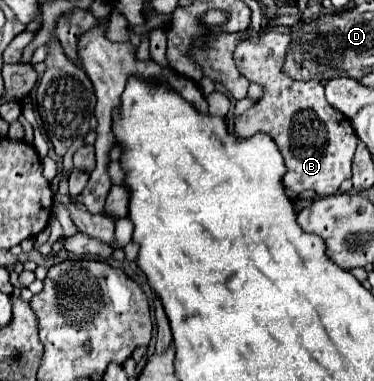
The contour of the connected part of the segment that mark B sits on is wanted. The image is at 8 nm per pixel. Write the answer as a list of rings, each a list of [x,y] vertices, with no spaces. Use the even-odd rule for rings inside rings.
[[[269,30],[267,34],[263,34],[257,44],[241,42],[237,46],[237,50],[233,54],[237,68],[251,82],[263,84],[265,94],[253,108],[249,108],[247,112],[243,112],[241,116],[235,118],[235,134],[241,138],[247,138],[247,136],[255,134],[257,130],[269,134],[277,142],[283,158],[285,158],[287,174],[285,174],[283,182],[285,182],[287,190],[291,190],[293,194],[301,194],[303,190],[315,190],[319,196],[329,196],[329,194],[335,194],[339,190],[339,184],[351,176],[351,158],[353,158],[353,152],[357,146],[357,136],[355,136],[351,122],[343,114],[339,114],[333,106],[329,106],[329,102],[325,100],[325,94],[323,94],[323,84],[319,80],[299,82],[283,72],[283,64],[285,64],[285,56],[287,56],[289,48],[291,48],[291,36],[279,34],[275,30]]]

